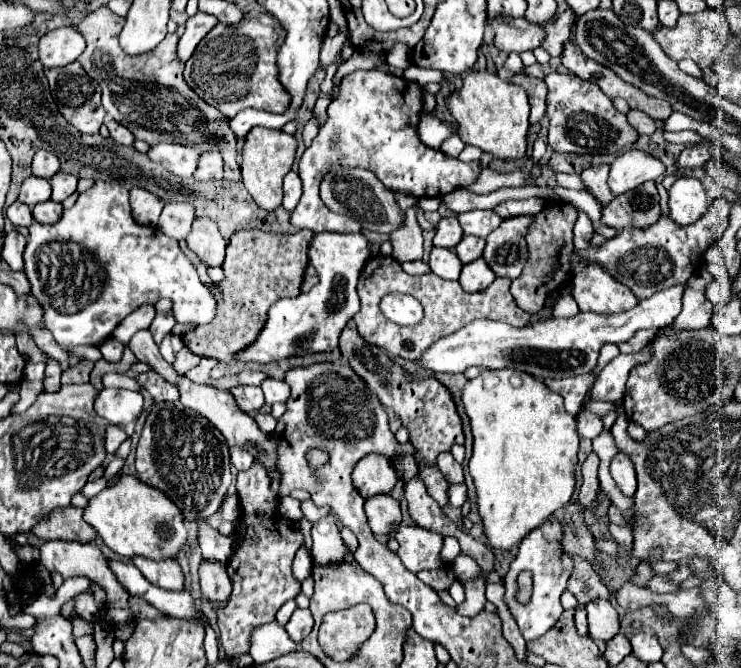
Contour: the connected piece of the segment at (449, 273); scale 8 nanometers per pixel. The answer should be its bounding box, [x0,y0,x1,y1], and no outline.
[429,247,463,279]

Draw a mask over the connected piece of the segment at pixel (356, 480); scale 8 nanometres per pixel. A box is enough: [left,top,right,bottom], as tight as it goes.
[353,453,397,497]

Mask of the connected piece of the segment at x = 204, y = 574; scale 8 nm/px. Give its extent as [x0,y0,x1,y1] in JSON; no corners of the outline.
[199,559,231,607]

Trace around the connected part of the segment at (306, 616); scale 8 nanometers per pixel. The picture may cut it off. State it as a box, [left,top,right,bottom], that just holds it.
[285,609,313,643]

